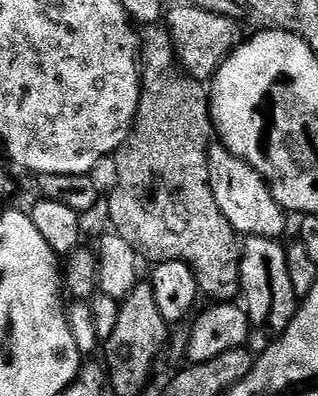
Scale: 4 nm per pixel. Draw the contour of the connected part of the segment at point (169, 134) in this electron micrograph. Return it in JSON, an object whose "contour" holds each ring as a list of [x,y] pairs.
{"contour":[[[149,24],[141,27],[138,32],[138,63],[140,66],[140,101],[136,111],[136,120],[132,124],[132,132],[126,138],[126,142],[118,151],[115,152],[118,162],[118,186],[107,197],[108,216],[112,219],[111,226],[114,232],[125,239],[137,253],[146,261],[152,260],[153,265],[162,262],[186,262],[198,282],[201,293],[212,302],[232,302],[240,296],[240,254],[242,251],[241,237],[226,222],[226,214],[218,210],[218,202],[214,202],[214,190],[210,186],[210,170],[208,169],[208,150],[210,141],[214,136],[214,125],[212,123],[212,109],[210,107],[210,92],[201,81],[194,79],[193,76],[186,76],[180,71],[180,65],[176,62],[176,51],[172,45],[172,39],[167,27],[160,24]]]}

